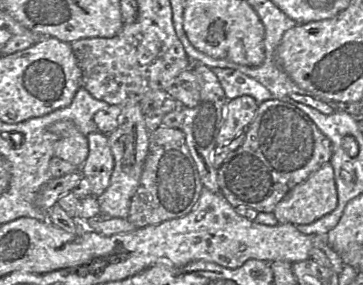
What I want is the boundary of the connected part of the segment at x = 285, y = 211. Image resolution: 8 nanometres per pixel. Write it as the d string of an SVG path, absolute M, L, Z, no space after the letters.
M329 161L290 190L273 213L280 224L306 225L332 212L337 203L334 169Z

